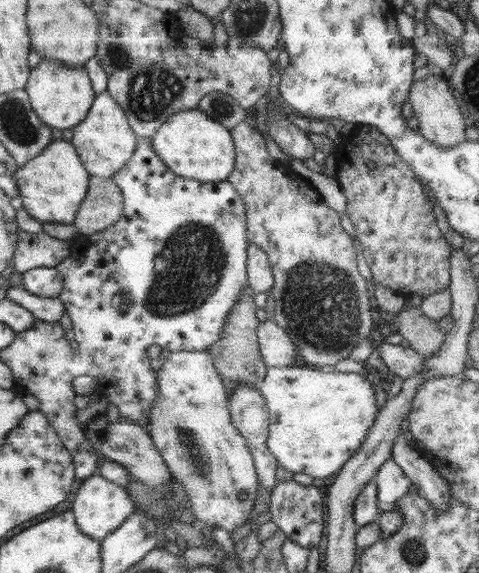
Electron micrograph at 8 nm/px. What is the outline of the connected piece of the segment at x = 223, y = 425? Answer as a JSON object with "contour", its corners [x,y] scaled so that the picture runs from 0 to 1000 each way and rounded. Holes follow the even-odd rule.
{"contour":[[[430,611],[357,614],[328,647],[328,656],[332,684],[307,742],[324,778],[351,810],[361,836],[388,852],[401,876],[401,894],[428,934],[434,935],[443,921],[463,921],[480,934],[493,930],[522,909],[530,895],[545,839],[520,770],[486,740],[478,712],[480,686],[466,658],[455,651],[445,620]],[[511,859],[522,862],[522,871],[511,869]]]}

